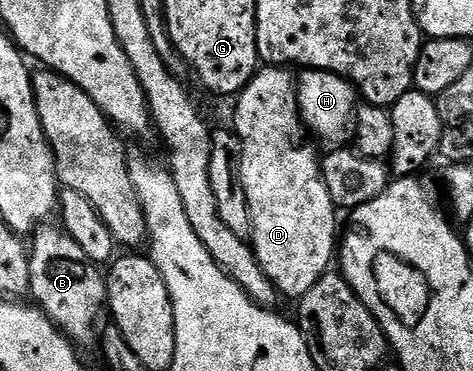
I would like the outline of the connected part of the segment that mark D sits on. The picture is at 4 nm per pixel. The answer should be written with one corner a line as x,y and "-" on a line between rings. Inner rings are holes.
265,66
256,71
236,97
233,132
242,144
239,173
251,216
251,245
258,262
282,295
302,299
334,263
339,244
336,208
324,182
320,153
307,137
296,106
295,78
286,67

